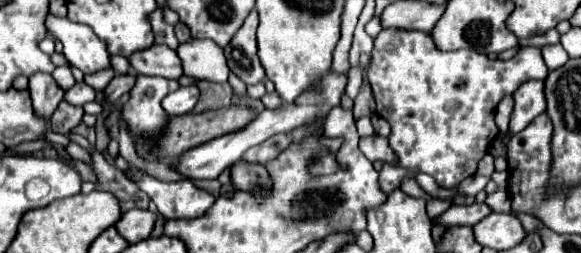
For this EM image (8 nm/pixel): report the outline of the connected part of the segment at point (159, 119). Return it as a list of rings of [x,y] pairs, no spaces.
[[[138,75],[136,79],[136,85],[132,87],[130,91],[130,99],[126,101],[126,105],[122,107],[120,111],[120,119],[128,125],[128,131],[134,139],[134,147],[136,147],[136,153],[146,161],[146,163],[154,163],[154,161],[162,161],[160,157],[154,155],[156,151],[156,141],[160,139],[160,135],[164,133],[168,121],[170,121],[170,115],[162,109],[162,99],[170,93],[170,91],[176,91],[180,87],[178,81],[168,81],[168,79],[162,79],[162,77],[146,77],[146,75]]]

